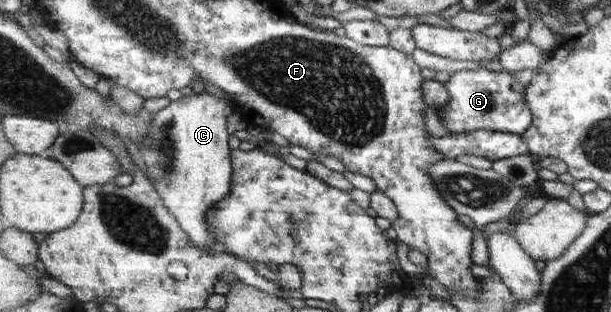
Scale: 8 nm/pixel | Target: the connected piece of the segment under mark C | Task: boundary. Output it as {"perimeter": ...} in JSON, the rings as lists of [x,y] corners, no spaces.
{"perimeter":[[[208,92],[183,96],[180,100],[171,102],[165,110],[152,114],[146,137],[142,145],[139,145],[139,154],[147,165],[147,173],[155,180],[154,185],[164,204],[172,211],[195,247],[201,251],[222,251],[221,243],[218,243],[216,235],[208,227],[208,211],[232,191],[234,169],[232,150],[229,147],[232,133],[227,129],[229,119],[226,119],[232,112],[226,100]]]}

